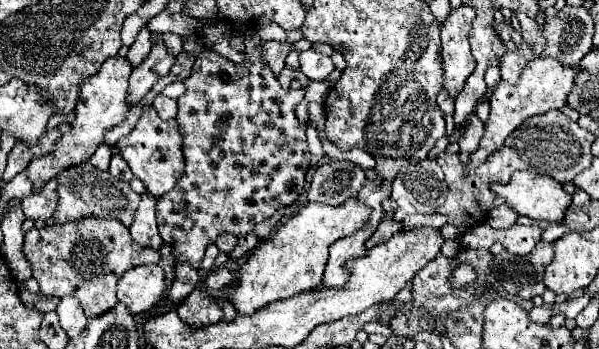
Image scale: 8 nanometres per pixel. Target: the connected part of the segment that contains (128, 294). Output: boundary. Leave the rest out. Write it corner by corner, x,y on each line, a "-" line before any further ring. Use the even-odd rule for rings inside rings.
145,264
131,268
117,284
117,298
133,314
153,308
165,292
165,272
159,264

